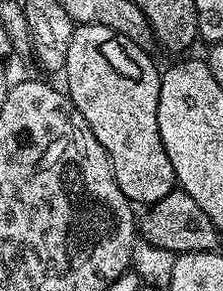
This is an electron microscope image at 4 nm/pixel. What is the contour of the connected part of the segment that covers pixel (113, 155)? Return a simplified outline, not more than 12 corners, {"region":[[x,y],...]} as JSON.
{"region":[[77,25],[69,100],[134,205],[175,190],[146,48]]}

